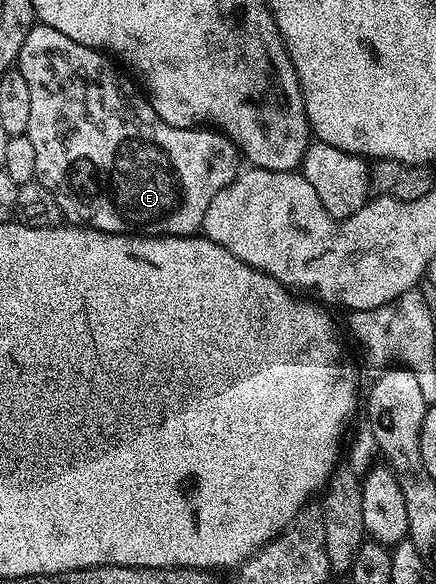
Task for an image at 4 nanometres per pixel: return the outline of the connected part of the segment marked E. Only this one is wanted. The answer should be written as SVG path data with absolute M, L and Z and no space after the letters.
M36 25L24 37L24 49L20 49L16 67L24 73L24 81L28 81L32 100L32 110L26 134L36 148L36 179L56 197L56 205L60 205L63 220L67 224L80 227L93 227L95 231L107 231L109 235L149 235L161 237L163 235L192 235L202 230L204 213L208 213L208 205L212 205L212 197L220 193L227 185L238 176L240 170L240 152L232 140L227 139L217 129L195 129L192 127L173 127L168 125L152 109L149 98L141 90L134 88L130 79L125 79L116 68L115 64L103 52L92 47L85 47L72 37L64 37L56 29L45 25Z

